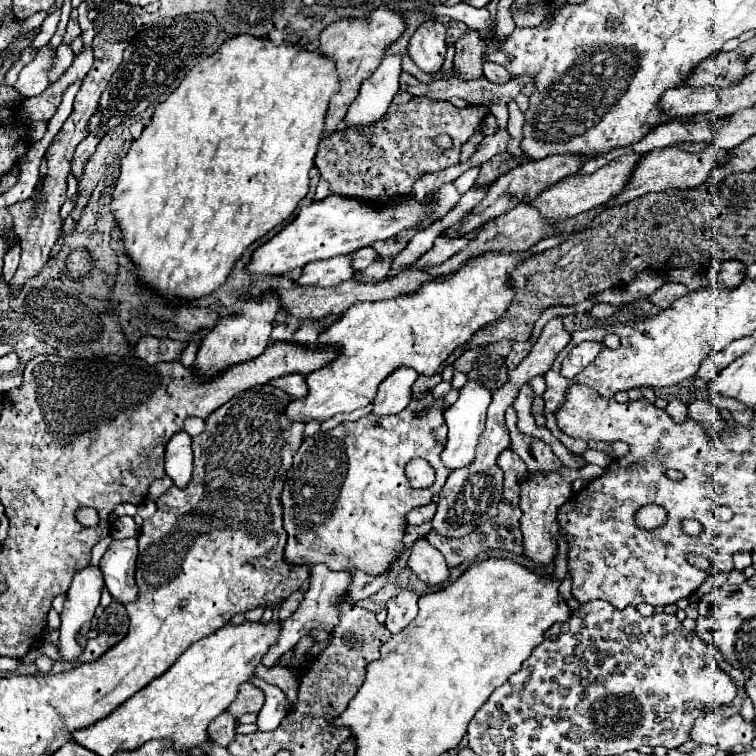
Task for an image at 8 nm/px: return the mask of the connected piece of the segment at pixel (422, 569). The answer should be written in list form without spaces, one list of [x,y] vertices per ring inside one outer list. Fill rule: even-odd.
[[[422,536],[410,548],[408,566],[430,588],[440,588],[448,580],[448,566],[444,556],[436,548],[432,548],[432,544],[428,544],[428,540]]]

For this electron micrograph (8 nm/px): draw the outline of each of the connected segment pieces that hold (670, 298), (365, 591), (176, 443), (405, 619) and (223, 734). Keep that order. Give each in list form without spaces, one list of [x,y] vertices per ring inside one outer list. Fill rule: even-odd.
[[[666,282],[662,288],[658,288],[650,296],[650,300],[656,306],[660,306],[660,308],[670,308],[672,302],[676,302],[678,298],[682,298],[684,294],[688,294],[688,288],[684,284],[680,284],[680,282]]]
[[[388,570],[386,572],[382,572],[380,576],[368,576],[366,572],[352,572],[352,586],[350,586],[350,590],[348,590],[348,594],[350,594],[350,598],[352,600],[362,600],[362,598],[368,598],[368,596],[372,596],[372,594],[376,594],[384,584],[386,584],[386,580],[388,580]]]
[[[178,432],[166,446],[166,474],[176,486],[186,486],[192,476],[192,436]]]
[[[402,590],[398,596],[390,598],[386,604],[388,618],[386,618],[386,628],[396,634],[400,632],[416,614],[418,614],[418,592],[414,590]]]
[[[224,712],[210,722],[208,736],[212,738],[212,742],[218,742],[220,746],[226,748],[236,736],[236,726],[238,726],[238,718],[232,716],[230,712]]]

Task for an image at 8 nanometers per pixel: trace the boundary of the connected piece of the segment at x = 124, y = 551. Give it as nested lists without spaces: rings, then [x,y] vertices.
[[[124,538],[112,540],[106,554],[100,560],[100,570],[104,576],[104,584],[112,598],[120,602],[132,602],[138,596],[138,586],[134,582],[138,558],[138,540]]]

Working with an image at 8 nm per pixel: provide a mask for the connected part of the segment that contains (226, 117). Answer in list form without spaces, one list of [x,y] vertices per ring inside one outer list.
[[[240,34],[224,42],[216,54],[196,64],[196,68],[192,68],[186,74],[180,86],[162,104],[156,106],[150,124],[144,128],[142,136],[132,142],[128,154],[122,158],[118,184],[110,200],[110,208],[116,218],[116,226],[122,230],[124,250],[136,268],[138,286],[140,290],[152,292],[152,302],[148,302],[146,306],[148,312],[152,312],[160,320],[168,320],[176,310],[170,296],[176,300],[196,300],[196,298],[204,298],[212,294],[218,286],[226,282],[234,264],[242,258],[248,246],[252,246],[258,238],[266,236],[272,228],[276,228],[278,224],[282,224],[284,220],[292,216],[298,202],[308,194],[308,182],[310,182],[308,172],[314,166],[318,142],[322,140],[328,100],[336,90],[338,90],[336,68],[332,66],[330,60],[324,60],[324,56],[320,56],[318,52],[308,52],[304,48],[300,50],[296,46],[272,46],[270,40]]]

